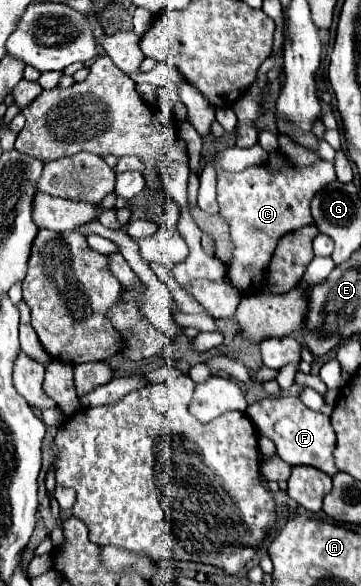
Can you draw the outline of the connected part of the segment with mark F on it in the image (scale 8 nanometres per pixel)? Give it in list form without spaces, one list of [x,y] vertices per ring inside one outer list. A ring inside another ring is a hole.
[[[282,395],[282,397],[266,397],[262,401],[252,403],[246,409],[246,415],[252,419],[260,435],[266,435],[274,441],[278,455],[288,465],[310,465],[320,471],[326,471],[326,475],[334,477],[338,473],[338,467],[334,463],[334,449],[336,449],[336,435],[334,427],[330,423],[328,415],[316,413],[308,409],[300,397],[296,395]]]

